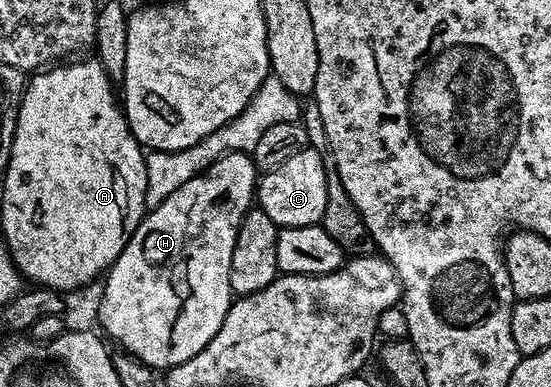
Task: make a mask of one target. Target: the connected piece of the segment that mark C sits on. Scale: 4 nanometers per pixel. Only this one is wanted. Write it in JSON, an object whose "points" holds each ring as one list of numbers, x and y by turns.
{"points":[[304,149,299,151,299,155,291,155,283,167,275,167,275,171,264,174,258,180,255,201,271,223,282,229,321,223,327,207,327,161,321,157,324,156,320,149]]}

